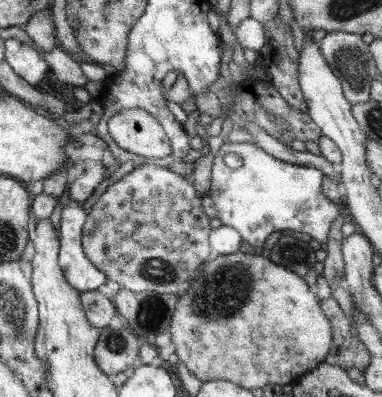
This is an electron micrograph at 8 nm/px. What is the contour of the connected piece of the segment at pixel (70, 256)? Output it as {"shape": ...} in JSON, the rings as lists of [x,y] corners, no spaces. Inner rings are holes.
{"shape":[[[70,200],[61,209],[57,264],[70,287],[76,291],[89,292],[104,285],[106,277],[86,259],[80,247],[80,229],[84,226],[84,219],[86,213],[82,209],[82,203],[78,205],[74,200]]]}

